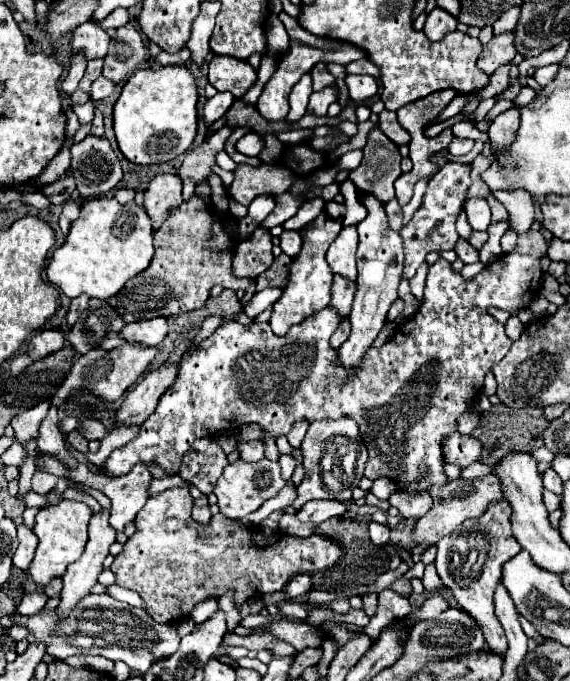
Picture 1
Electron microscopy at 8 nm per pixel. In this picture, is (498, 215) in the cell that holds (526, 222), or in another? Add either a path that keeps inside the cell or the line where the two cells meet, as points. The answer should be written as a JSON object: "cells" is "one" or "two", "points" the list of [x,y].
{"cells":"two","points":[[493,193],[493,195],[506,207],[506,210],[509,214],[508,223]]}

